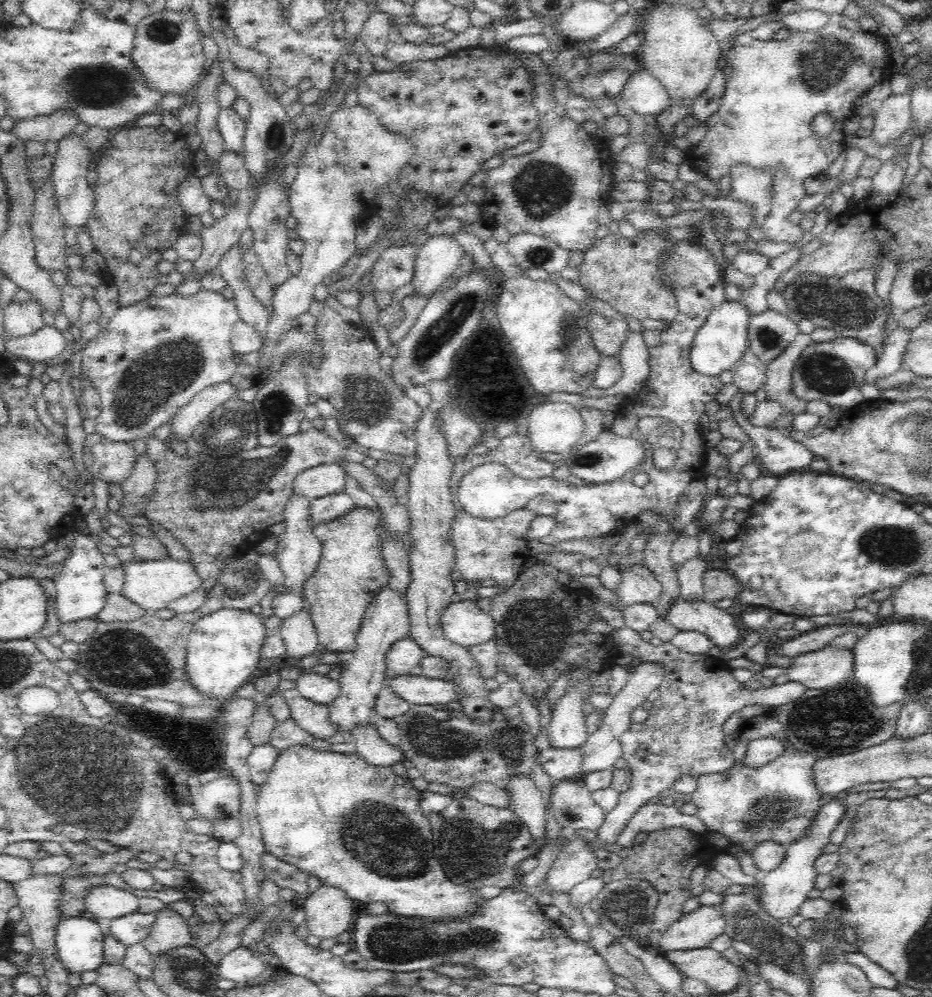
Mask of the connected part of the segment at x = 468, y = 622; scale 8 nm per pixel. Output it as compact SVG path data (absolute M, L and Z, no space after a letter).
M477 600L452 602L442 614L440 625L448 641L466 650L495 636L494 620L478 608Z

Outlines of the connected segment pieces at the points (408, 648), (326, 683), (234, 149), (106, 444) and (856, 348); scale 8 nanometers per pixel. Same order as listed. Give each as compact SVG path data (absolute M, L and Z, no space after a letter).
M411 639L398 640L387 653L385 660L385 679L410 675L410 670L418 666L425 653Z
M306 672L301 674L296 682L299 694L314 703L330 704L340 696L342 688L340 684L326 675Z
M231 106L221 109L217 116L217 126L224 147L236 155L243 155L246 122L240 115Z
M96 432L88 434L85 438L83 463L96 481L100 478L106 483L116 484L126 480L133 469L136 456L136 451L128 442L107 440Z
M837 336L830 342L813 342L800 353L792 369L791 392L804 401L822 400L833 408L852 409L864 402L860 388L864 384L865 372L876 361L874 348L852 337Z

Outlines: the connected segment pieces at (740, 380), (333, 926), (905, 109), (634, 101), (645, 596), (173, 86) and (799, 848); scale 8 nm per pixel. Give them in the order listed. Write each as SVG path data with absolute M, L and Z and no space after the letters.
M748 348L742 358L731 368L733 383L744 393L754 394L765 384L766 367L767 365L764 365Z
M321 884L307 897L302 909L309 934L324 940L353 929L358 905L338 888Z
M890 95L876 105L870 138L882 147L894 144L911 124L910 96Z
M644 68L631 74L620 95L636 114L642 116L660 114L670 105L664 85Z
M616 565L616 569L621 573L621 582L616 588L617 599L624 608L638 604L654 604L661 595L660 581L648 570L645 565L621 566Z
M160 11L146 15L135 26L133 63L148 88L167 94L191 94L204 73L205 54L196 31L195 13Z
M837 795L830 800L822 800L815 819L806 829L803 837L794 839L787 847L786 856L778 868L771 870L761 881L761 906L774 919L787 922L799 908L808 900L808 894L814 889L814 880L817 876L814 862L822 854L822 849L830 842L830 834L838 826L846 809L845 801L840 801Z

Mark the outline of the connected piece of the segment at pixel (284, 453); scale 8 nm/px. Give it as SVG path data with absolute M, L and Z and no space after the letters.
M311 426L307 431L282 438L272 446L256 446L234 454L208 455L204 452L185 457L168 449L163 441L146 436L144 440L149 459L156 465L157 477L153 497L144 515L169 530L189 550L191 563L201 578L201 587L211 589L229 558L251 556L254 547L269 534L268 526L283 521L285 501L294 492L293 480L304 469L319 464L344 462L344 447L324 429Z

